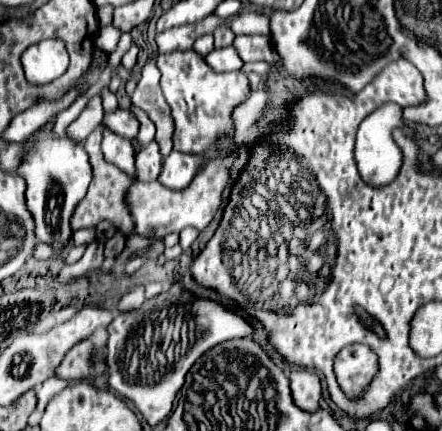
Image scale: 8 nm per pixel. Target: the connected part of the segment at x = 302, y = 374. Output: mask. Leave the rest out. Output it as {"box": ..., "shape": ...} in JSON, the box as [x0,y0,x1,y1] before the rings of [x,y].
{"box":[290,367,320,411],"shape":[[[294,367],[290,371],[290,389],[294,403],[304,409],[304,411],[316,411],[320,407],[320,379],[316,373],[304,369],[304,367]]]}

